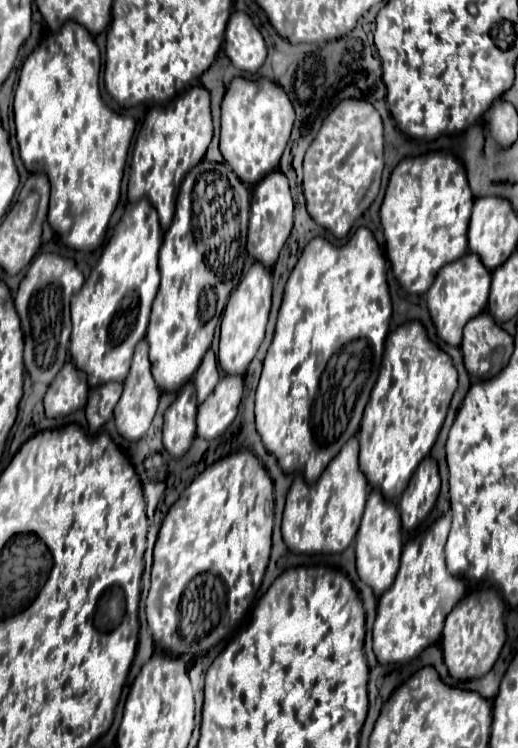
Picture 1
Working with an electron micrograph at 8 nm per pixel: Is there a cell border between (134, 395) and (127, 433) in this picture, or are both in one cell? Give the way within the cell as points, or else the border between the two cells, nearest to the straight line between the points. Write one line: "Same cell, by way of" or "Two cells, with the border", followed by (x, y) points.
Same cell, by way of (128, 414)

